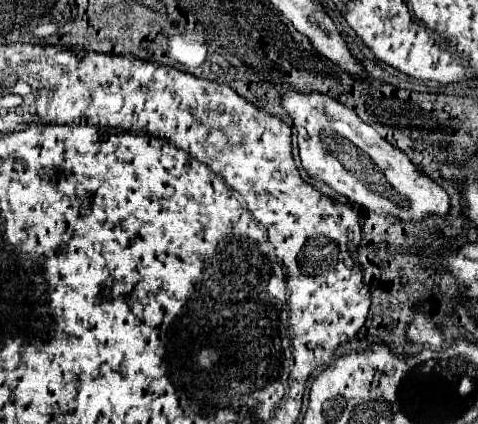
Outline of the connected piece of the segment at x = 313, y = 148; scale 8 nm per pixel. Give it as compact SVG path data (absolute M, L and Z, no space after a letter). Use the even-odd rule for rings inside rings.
M285 90L281 92L281 104L285 112L293 118L295 128L299 130L299 158L309 178L325 182L337 194L347 196L349 200L363 204L373 212L393 214L407 222L419 222L431 214L445 214L449 210L449 196L439 184L435 184L421 170L417 170L401 150L391 146L385 138L379 136L373 126L365 124L353 110L345 108L335 98L321 92Z

